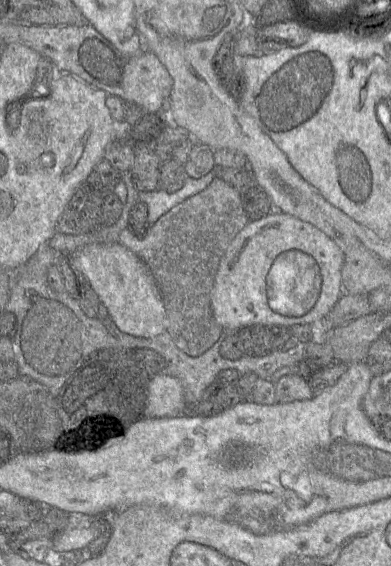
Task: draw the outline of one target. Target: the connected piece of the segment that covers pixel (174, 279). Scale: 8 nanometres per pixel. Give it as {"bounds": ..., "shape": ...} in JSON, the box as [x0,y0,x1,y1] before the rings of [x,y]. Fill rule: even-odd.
{"bounds":[118,177,248,356],"shape":[[[215,177],[206,189],[162,215],[145,235],[138,236],[129,227],[119,235],[118,242],[141,258],[151,271],[166,309],[166,332],[189,356],[202,355],[223,333],[213,317],[211,291],[226,250],[248,222],[240,193]]]}

